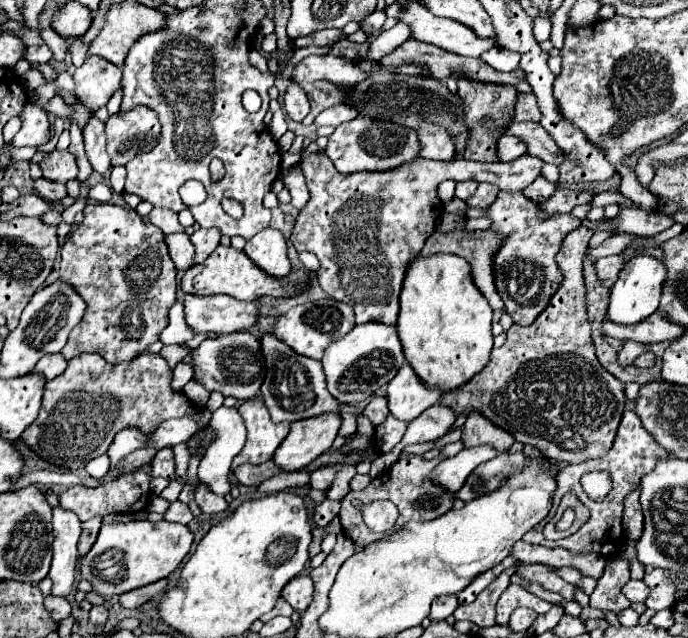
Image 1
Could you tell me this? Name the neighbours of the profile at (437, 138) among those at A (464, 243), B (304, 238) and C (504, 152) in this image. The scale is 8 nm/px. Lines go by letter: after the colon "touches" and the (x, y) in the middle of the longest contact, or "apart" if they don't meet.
A: apart
B: touches (436, 159)
C: apart

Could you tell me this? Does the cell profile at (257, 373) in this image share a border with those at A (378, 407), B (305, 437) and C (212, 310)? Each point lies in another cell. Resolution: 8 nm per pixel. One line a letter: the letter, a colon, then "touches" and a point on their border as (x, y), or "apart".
A: apart
B: apart
C: touches (232, 332)

